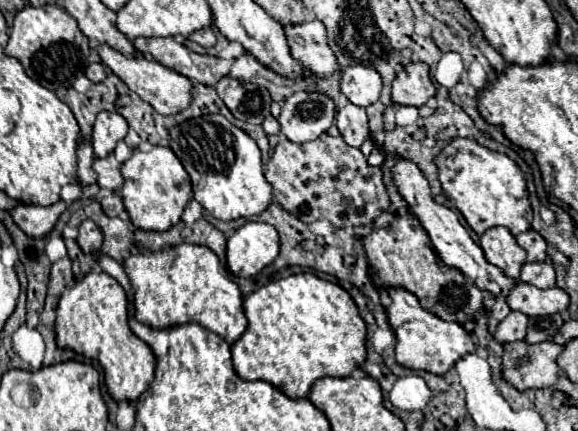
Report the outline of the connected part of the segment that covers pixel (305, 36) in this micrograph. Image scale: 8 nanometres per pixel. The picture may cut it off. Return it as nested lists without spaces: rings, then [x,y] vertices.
[[[320,20],[288,24],[282,28],[286,32],[290,54],[296,62],[324,76],[330,76],[338,70],[336,56],[330,52],[330,46],[326,42],[326,28]]]

